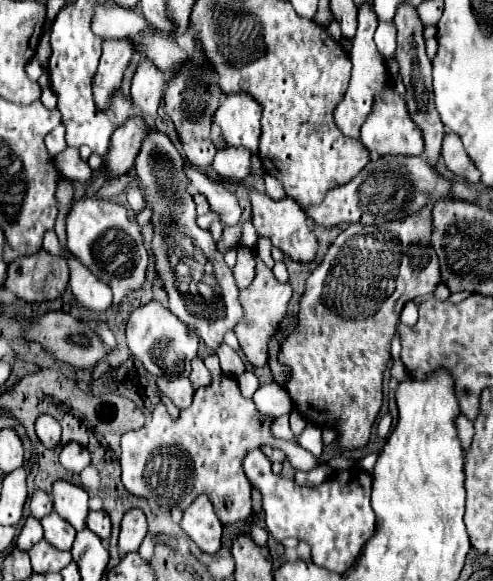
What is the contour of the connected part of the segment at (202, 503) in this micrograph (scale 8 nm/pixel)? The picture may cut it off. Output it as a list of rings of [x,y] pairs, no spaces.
[[[201,495],[197,501],[193,501],[193,505],[189,505],[189,509],[183,513],[181,527],[205,553],[213,555],[221,549],[223,525],[217,521],[209,497]]]

